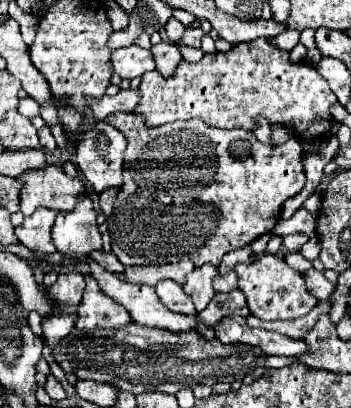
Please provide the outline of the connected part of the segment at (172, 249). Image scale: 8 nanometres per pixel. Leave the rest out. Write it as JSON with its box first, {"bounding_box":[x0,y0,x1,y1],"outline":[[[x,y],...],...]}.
{"bounding_box":[106,112,306,268],"outline":[[[114,112],[106,122],[118,128],[128,140],[124,184],[108,218],[112,252],[124,266],[166,264],[174,260],[192,260],[196,268],[202,264],[218,266],[224,254],[244,248],[258,236],[272,232],[282,204],[306,184],[300,164],[304,148],[296,136],[282,146],[266,146],[248,130],[218,130],[196,118],[146,128],[140,116]]]}

